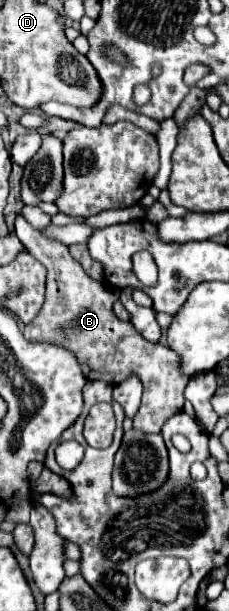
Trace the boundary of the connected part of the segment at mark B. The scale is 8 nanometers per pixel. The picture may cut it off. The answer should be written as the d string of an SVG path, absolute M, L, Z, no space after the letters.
M22 215L16 217L16 235L24 243L28 253L32 253L48 269L48 277L46 277L46 301L44 301L40 313L24 327L26 339L30 339L30 341L54 341L54 343L70 349L76 355L78 363L80 363L80 369L82 369L84 377L90 379L90 381L104 381L108 385L118 385L118 383L122 383L130 375L140 377L140 381L144 385L144 399L140 403L138 413L134 415L134 429L144 431L144 433L160 433L160 429L166 423L166 419L170 419L172 415L180 413L182 405L184 405L184 387L186 387L190 377L180 373L180 355L174 353L170 347L146 341L134 329L132 323L120 321L114 315L114 311L112 311L112 305L120 297L120 291L112 289L108 283L90 279L84 273L82 265L72 259L72 255L70 255L70 251L68 251L68 247L64 243L44 237L42 231L32 227Z

